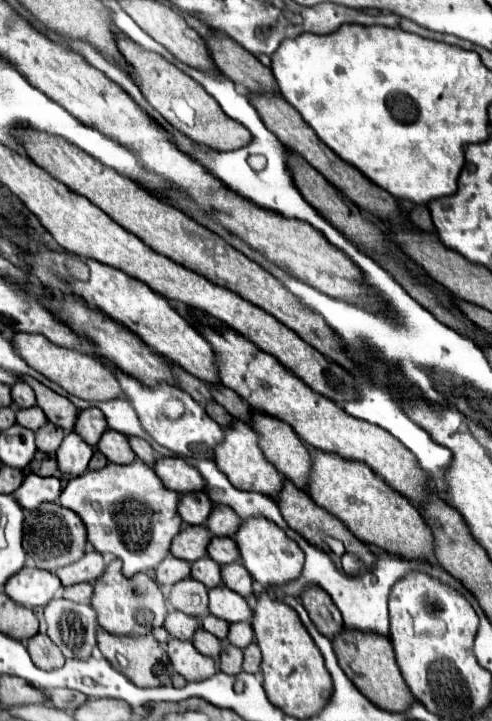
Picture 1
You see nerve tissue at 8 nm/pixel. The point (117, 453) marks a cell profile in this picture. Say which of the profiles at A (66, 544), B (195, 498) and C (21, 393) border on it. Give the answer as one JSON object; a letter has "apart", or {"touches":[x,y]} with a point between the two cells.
{"A":"apart","B":"apart","C":"apart"}

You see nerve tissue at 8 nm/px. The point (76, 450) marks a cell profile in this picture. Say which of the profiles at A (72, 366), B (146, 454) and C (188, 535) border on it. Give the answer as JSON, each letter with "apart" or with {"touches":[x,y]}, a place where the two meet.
{"A":"apart","B":"apart","C":"apart"}

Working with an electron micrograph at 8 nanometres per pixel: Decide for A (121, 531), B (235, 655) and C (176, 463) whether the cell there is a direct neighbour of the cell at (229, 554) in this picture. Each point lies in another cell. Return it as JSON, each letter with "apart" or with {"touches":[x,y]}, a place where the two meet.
{"A":"apart","B":"apart","C":"apart"}

